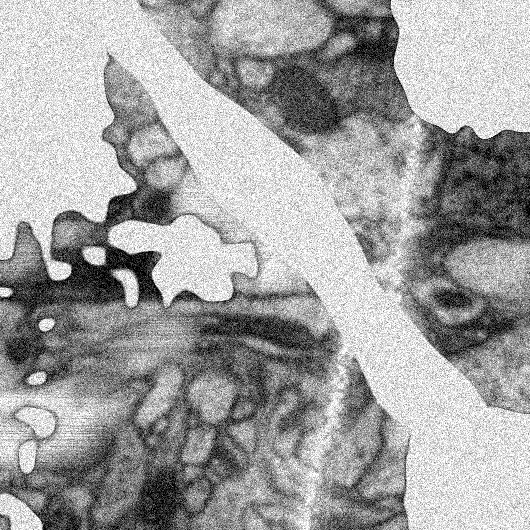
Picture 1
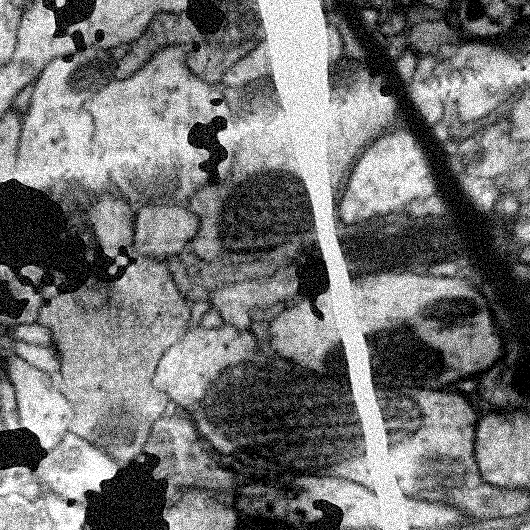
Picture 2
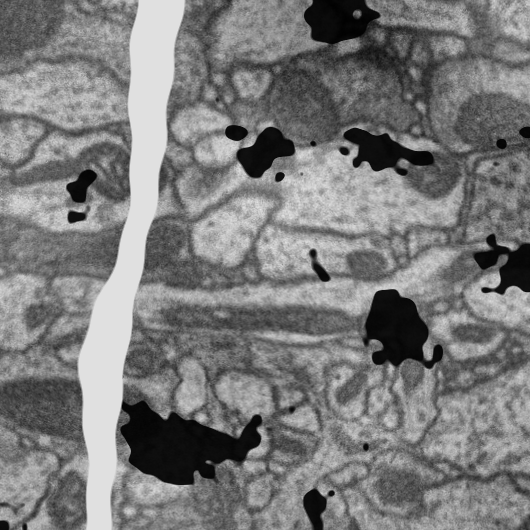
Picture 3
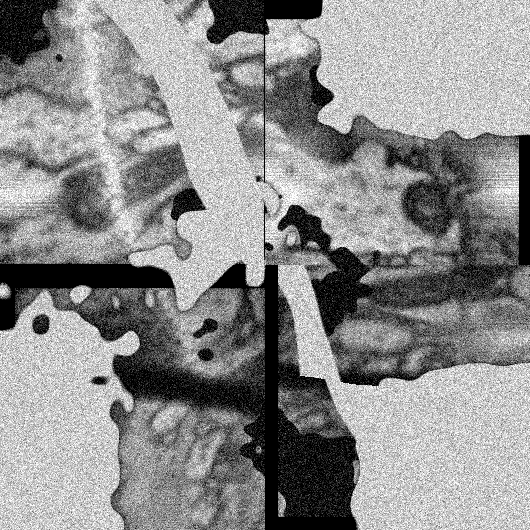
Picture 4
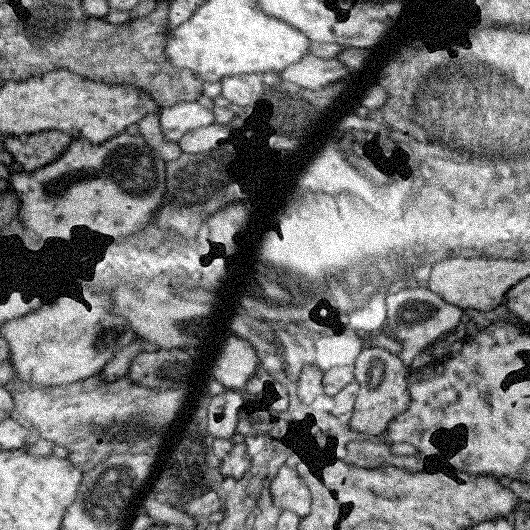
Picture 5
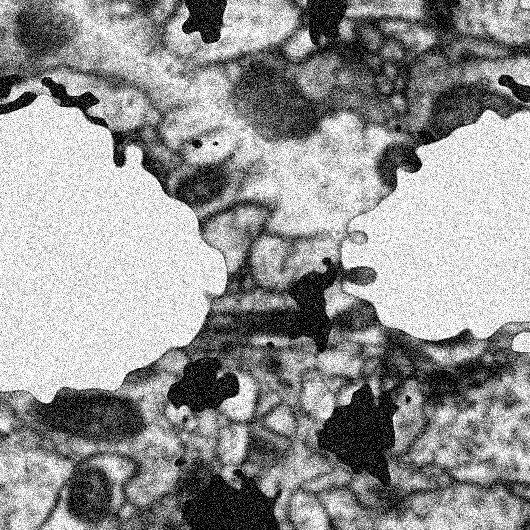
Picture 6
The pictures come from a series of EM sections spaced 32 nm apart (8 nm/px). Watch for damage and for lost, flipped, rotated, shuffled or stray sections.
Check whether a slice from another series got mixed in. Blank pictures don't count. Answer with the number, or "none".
2

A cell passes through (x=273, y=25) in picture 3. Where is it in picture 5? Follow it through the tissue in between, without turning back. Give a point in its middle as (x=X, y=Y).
(x=230, y=37)

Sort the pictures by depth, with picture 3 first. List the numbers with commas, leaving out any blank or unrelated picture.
3, 1, 6, 4, 5

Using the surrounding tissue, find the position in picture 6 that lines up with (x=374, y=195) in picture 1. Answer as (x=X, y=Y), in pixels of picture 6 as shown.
(x=359, y=202)

